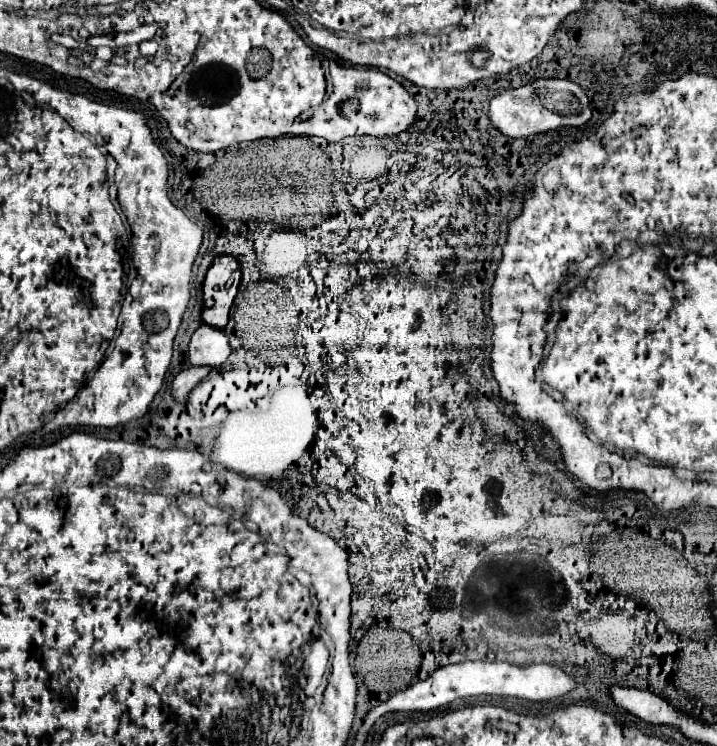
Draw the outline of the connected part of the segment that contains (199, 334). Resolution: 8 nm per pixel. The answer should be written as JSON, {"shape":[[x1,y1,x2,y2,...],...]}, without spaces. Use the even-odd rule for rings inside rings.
{"shape":[[202,323,194,331,192,341,190,341,190,363,192,365,218,367,228,359,228,355,230,355,230,345,222,329]]}

